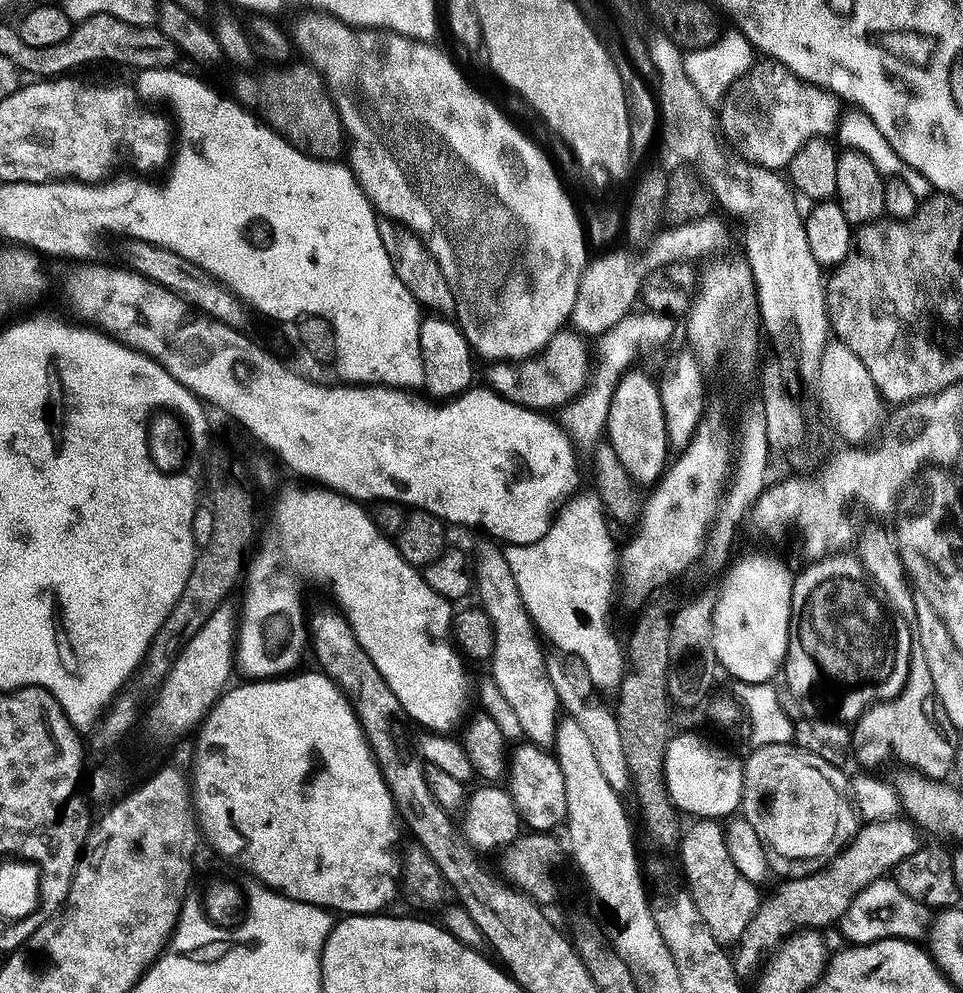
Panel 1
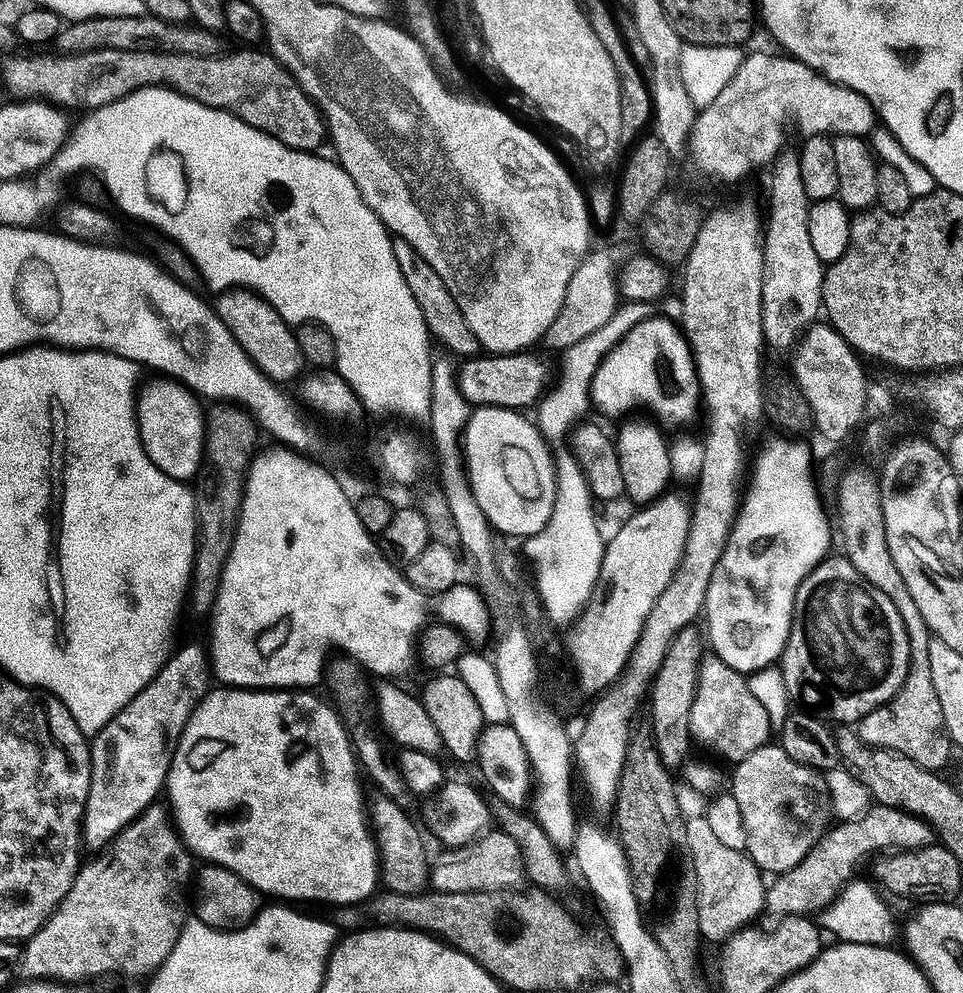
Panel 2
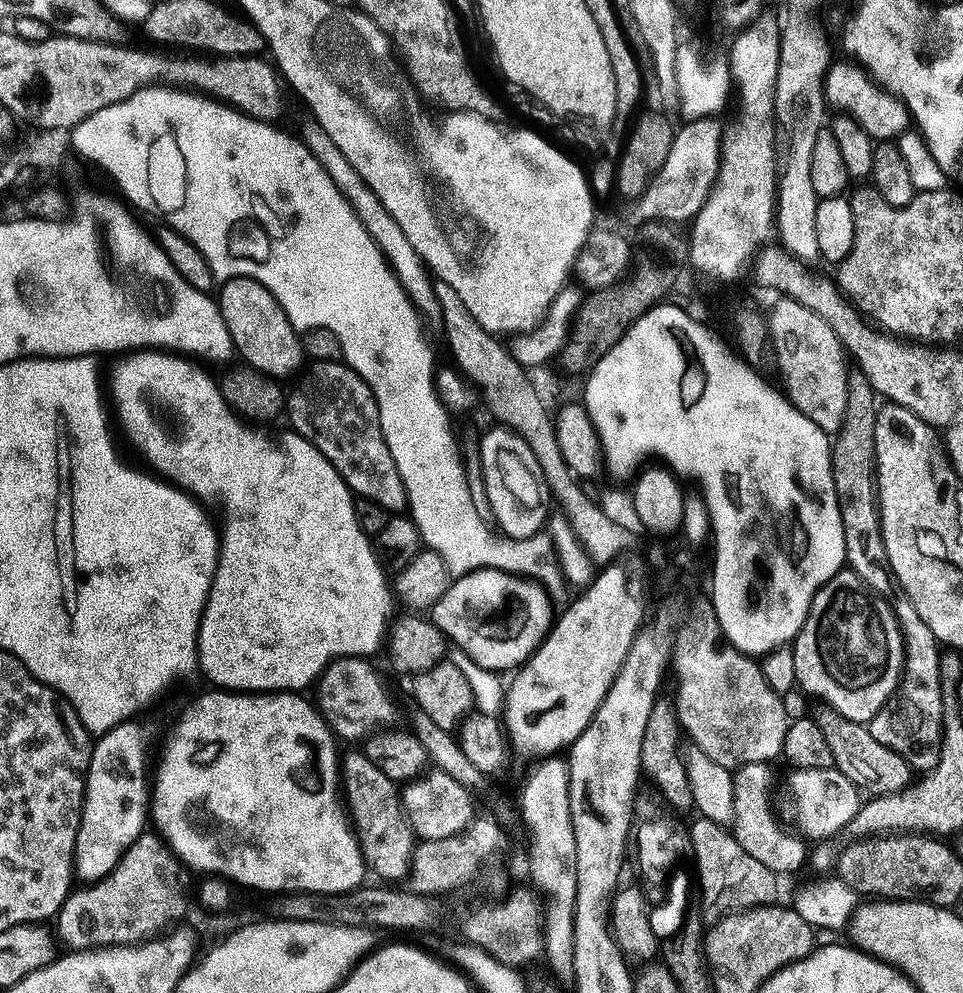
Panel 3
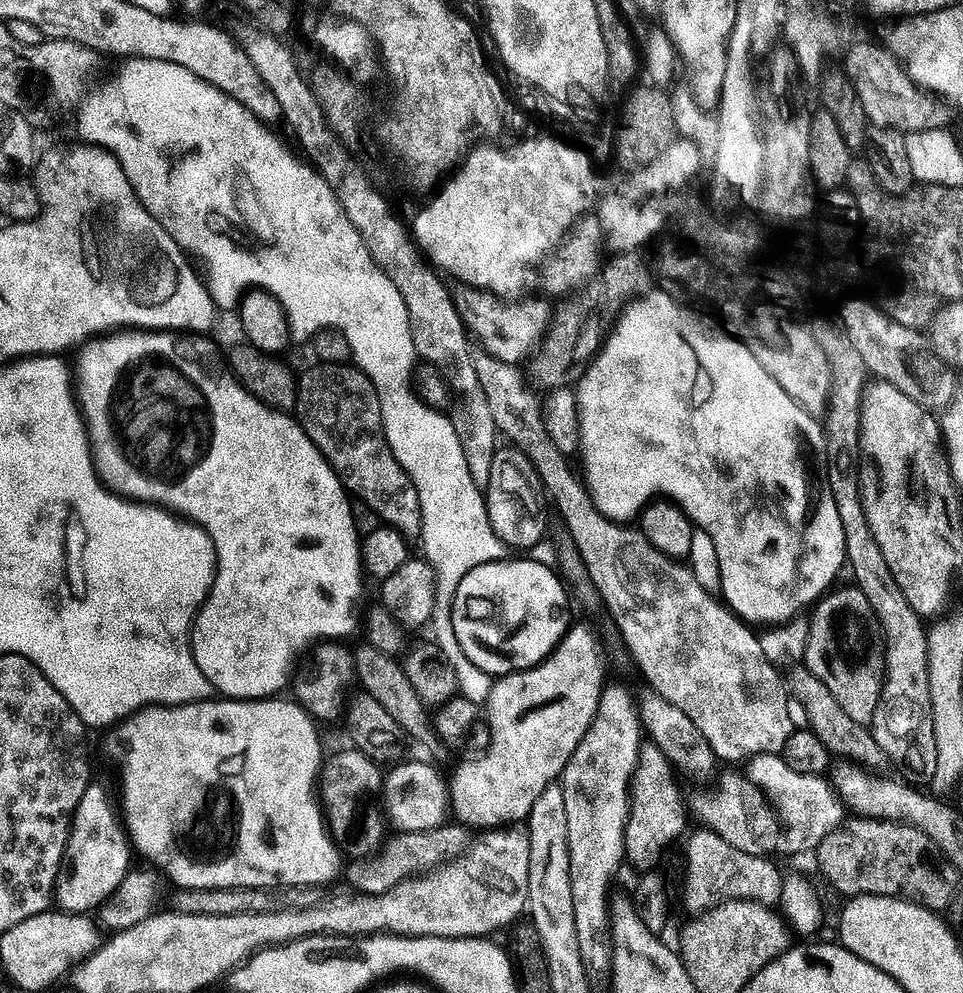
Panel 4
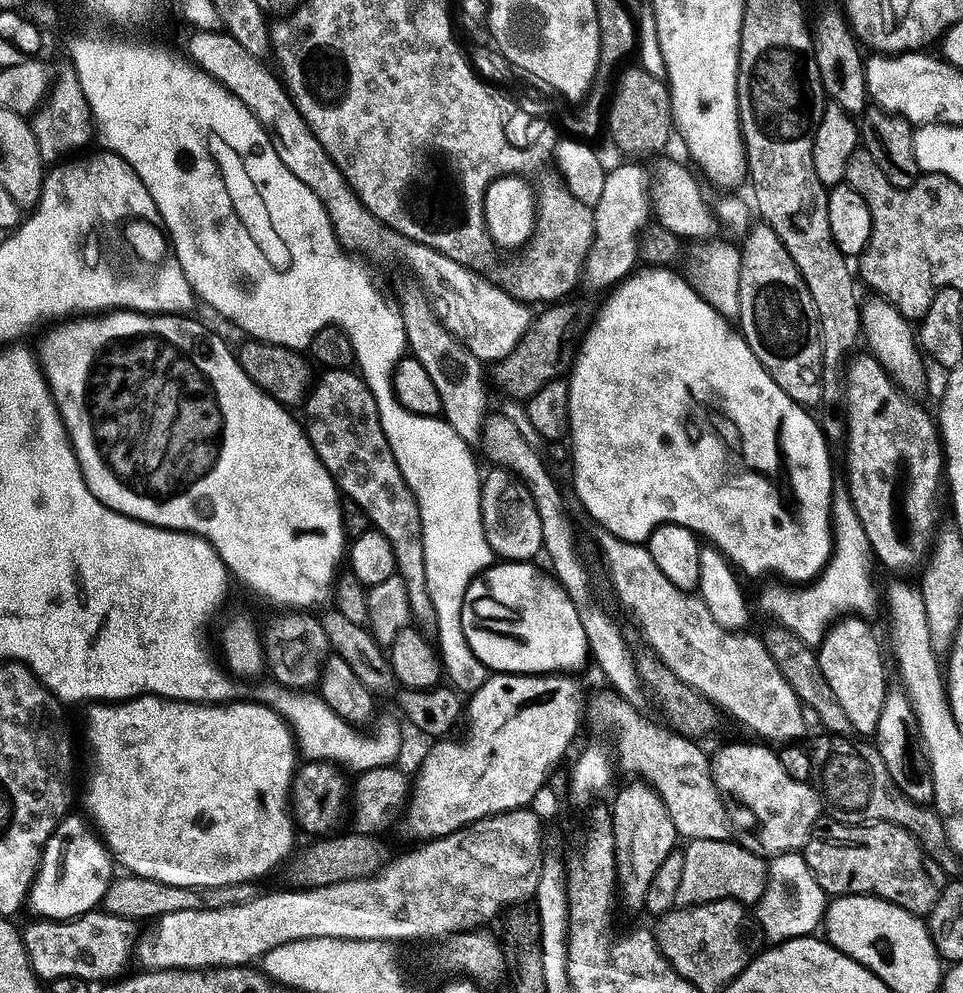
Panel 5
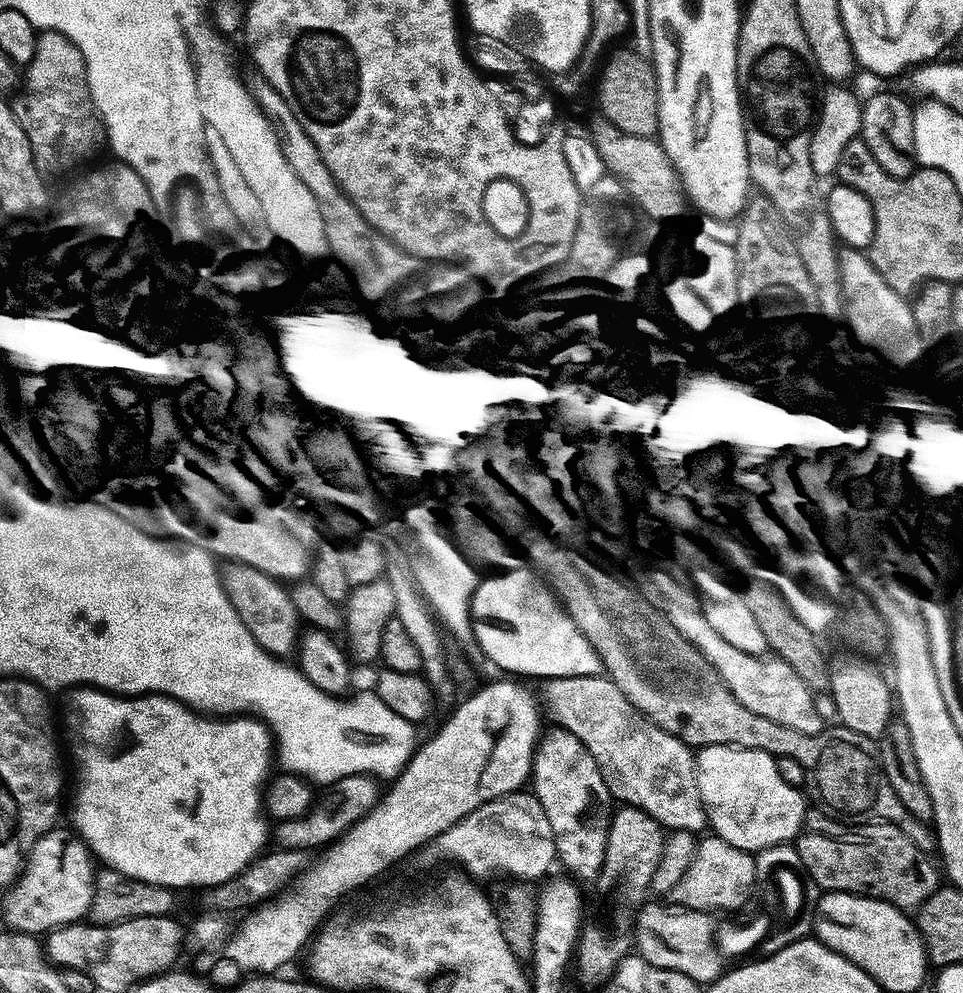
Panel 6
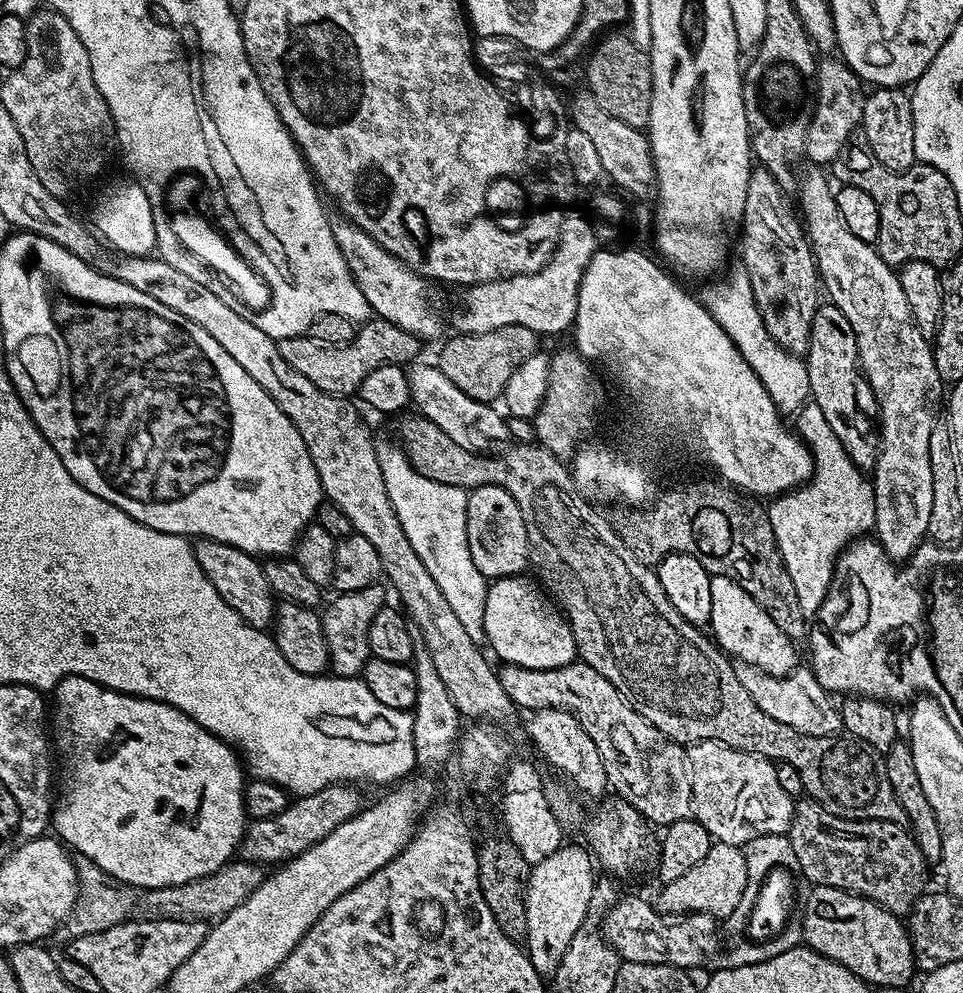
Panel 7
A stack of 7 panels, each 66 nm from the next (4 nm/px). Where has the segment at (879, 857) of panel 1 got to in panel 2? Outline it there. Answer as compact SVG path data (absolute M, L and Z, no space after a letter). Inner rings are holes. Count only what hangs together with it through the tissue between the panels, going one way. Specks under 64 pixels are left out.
M883 806L873 807L871 812L867 812L862 818L857 820L846 820L835 825L837 828L825 831L820 837L820 842L813 846L811 854L804 859L794 870L779 873L776 880L771 881L768 888L768 903L766 905L767 915L772 918L783 918L786 916L807 916L815 917L831 907L849 883L857 879L856 871L864 863L875 861L877 858L898 852L913 852L916 848L931 848L937 843L938 837L931 826L919 816L912 816L909 812L899 812L896 808L885 808Z

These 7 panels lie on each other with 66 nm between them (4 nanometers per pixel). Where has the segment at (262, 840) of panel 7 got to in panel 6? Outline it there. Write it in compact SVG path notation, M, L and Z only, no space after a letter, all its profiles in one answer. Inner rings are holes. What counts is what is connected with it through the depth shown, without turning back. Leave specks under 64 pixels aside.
M351 776L340 780L327 789L324 796L324 805L313 807L302 818L297 820L285 820L275 829L274 840L281 849L289 852L315 853L315 848L327 849L336 843L341 836L349 832L355 824L362 822L376 809L382 799L382 788L373 777Z

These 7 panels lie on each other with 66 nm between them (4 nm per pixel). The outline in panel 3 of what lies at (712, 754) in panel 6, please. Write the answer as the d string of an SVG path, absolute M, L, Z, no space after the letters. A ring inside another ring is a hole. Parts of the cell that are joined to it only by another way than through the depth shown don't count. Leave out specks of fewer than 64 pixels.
M835 767L826 770L806 770L805 772L796 770L791 774L793 776L788 780L788 796L792 799L792 820L796 823L795 831L805 841L831 841L833 839L831 836L836 836L839 832L843 833L850 826L850 822L858 818L862 807L862 793L854 786L854 782L850 782L850 778L846 778L846 774L842 774Z

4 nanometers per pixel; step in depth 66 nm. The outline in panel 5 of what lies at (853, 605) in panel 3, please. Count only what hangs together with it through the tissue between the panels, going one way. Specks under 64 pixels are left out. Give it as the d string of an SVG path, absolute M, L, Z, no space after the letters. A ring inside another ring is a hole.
M863 618L841 619L829 627L818 648L822 674L830 682L830 690L834 690L834 698L842 702L842 710L846 710L846 718L852 723L852 732L860 738L875 737L890 691L884 652L870 625Z

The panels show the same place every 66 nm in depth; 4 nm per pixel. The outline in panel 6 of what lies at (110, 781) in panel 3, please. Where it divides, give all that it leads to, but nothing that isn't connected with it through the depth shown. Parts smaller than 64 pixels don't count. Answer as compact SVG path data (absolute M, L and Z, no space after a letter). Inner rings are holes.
M60 831L47 832L36 843L19 880L3 897L2 920L14 932L40 938L69 924L81 923L89 915L95 898L97 865L91 850L79 836Z

